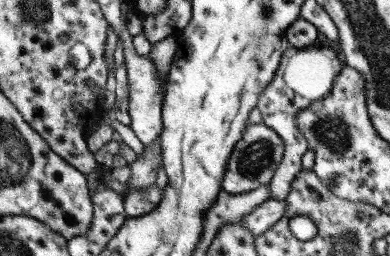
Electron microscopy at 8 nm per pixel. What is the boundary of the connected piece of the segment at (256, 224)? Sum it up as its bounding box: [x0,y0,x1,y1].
[241,198,285,236]

